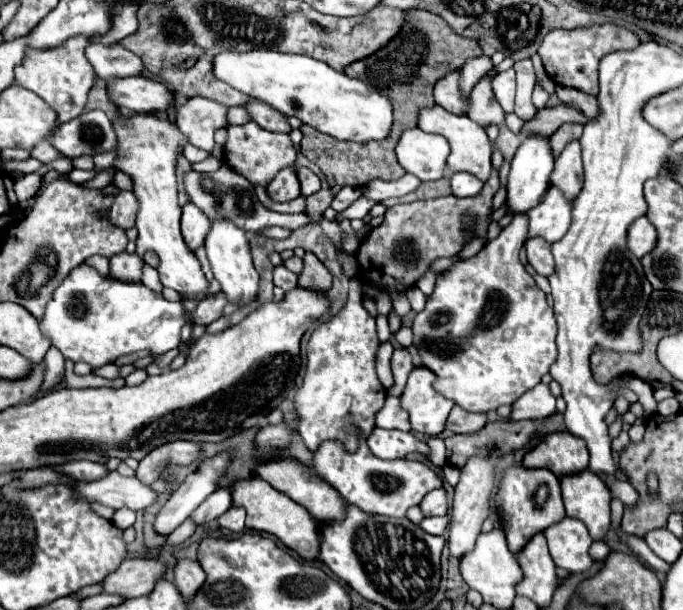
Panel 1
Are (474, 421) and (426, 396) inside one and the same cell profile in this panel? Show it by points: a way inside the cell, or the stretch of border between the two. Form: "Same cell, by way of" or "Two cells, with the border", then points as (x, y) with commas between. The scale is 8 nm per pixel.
Two cells, with the border (445, 433), (445, 426), (450, 411), (454, 408), (455, 404)

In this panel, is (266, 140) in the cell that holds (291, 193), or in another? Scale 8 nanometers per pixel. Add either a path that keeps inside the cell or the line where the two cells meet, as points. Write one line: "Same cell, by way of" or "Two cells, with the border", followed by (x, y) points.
Two cells, with the border (265, 188), (272, 182), (278, 171), (283, 169), (283, 166), (294, 164)

